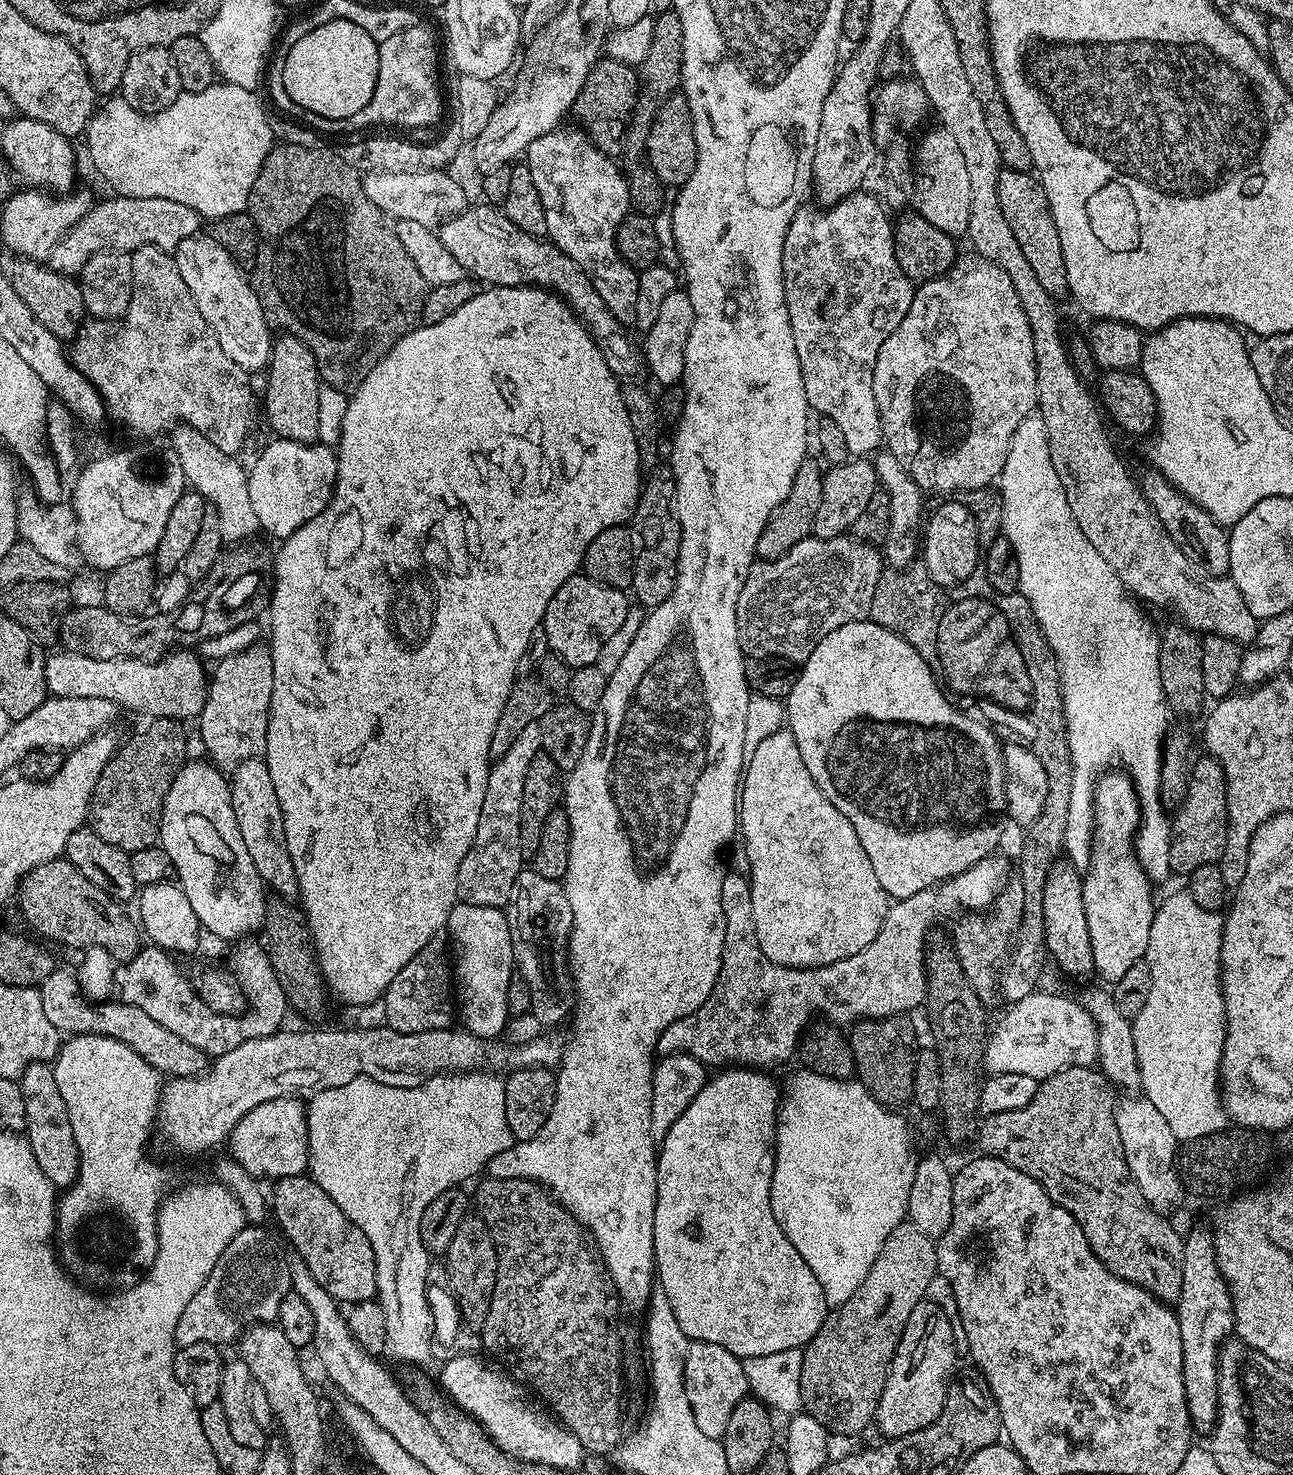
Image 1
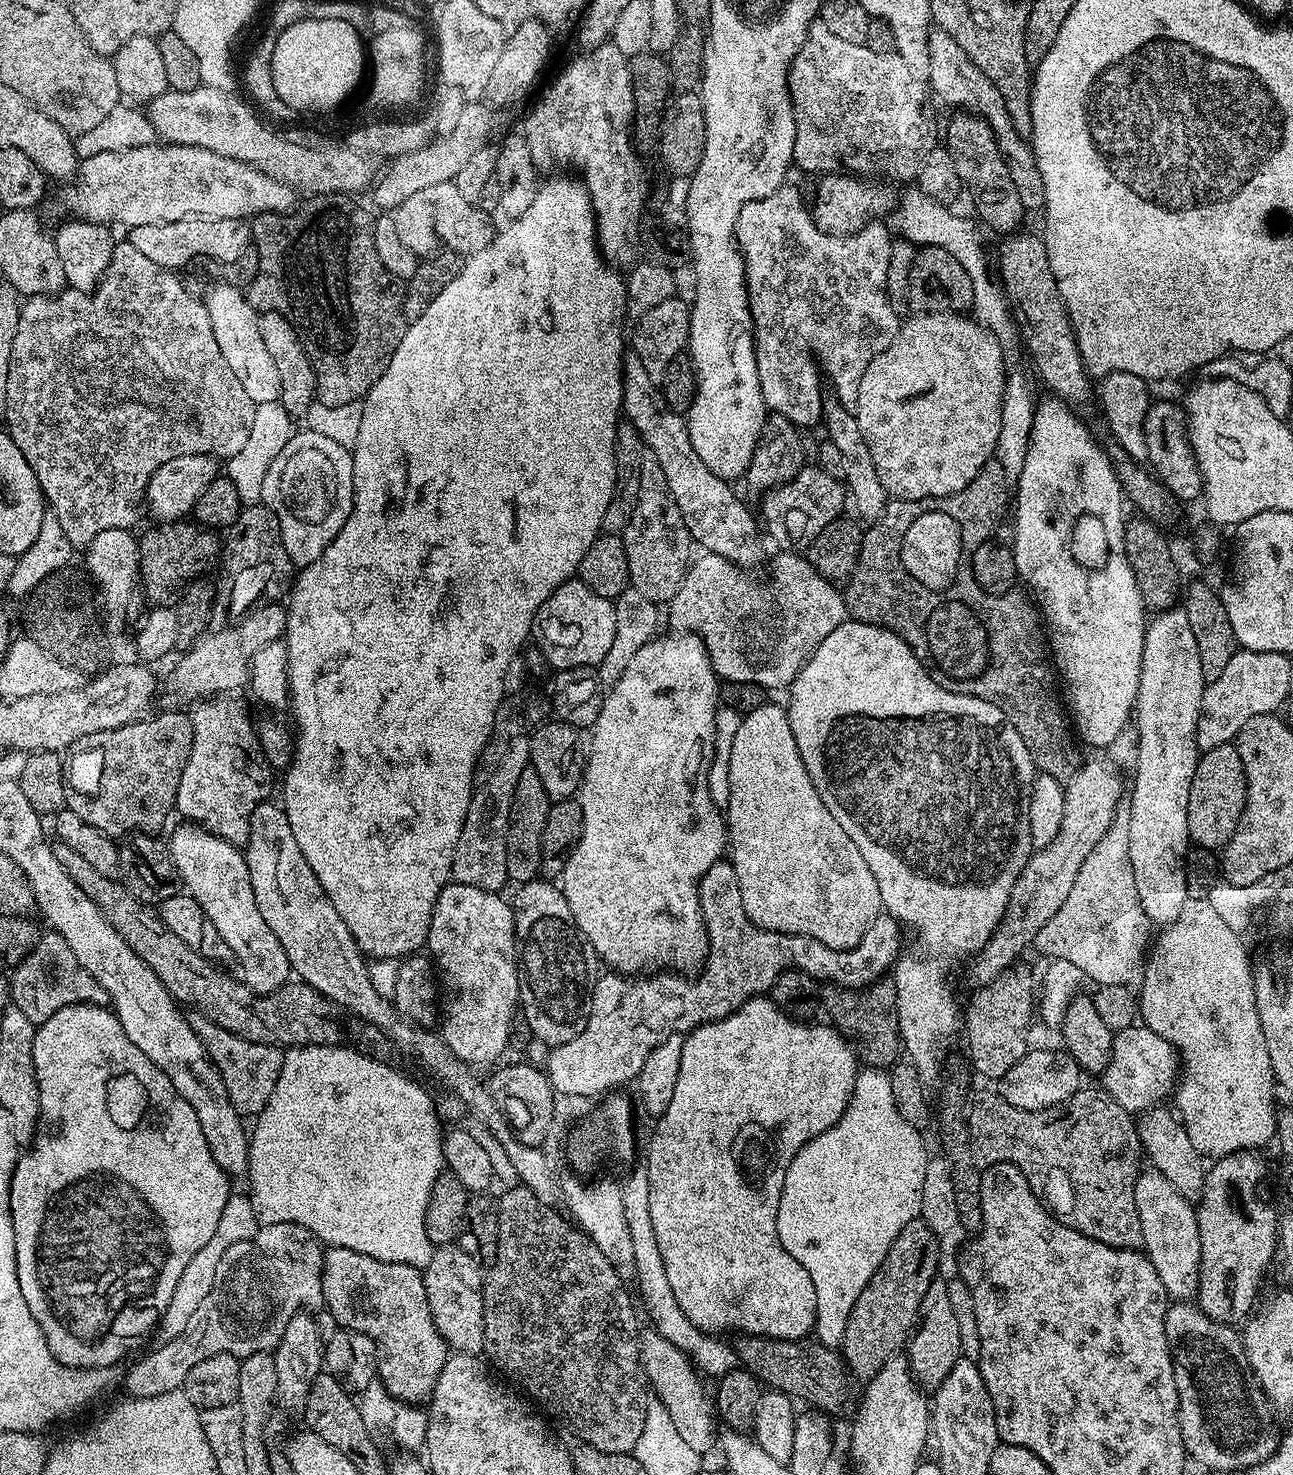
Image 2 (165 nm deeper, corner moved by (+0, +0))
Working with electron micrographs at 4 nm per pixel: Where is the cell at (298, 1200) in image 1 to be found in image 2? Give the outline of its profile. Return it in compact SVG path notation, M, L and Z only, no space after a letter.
M332 1246L324 1253L324 1269L320 1277L323 1307L328 1307L329 1314L338 1322L336 1324L341 1329L360 1331L376 1343L378 1379L392 1399L407 1405L423 1405L431 1397L438 1374L450 1355L448 1344L436 1329L430 1312L423 1271L409 1264L382 1262L358 1250Z

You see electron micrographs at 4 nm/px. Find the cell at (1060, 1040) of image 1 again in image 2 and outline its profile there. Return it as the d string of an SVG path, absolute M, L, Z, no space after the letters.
M1143 1026L1124 1028L1112 1038L1112 1056L1102 1073L1102 1087L1126 1111L1139 1113L1149 1102L1164 1102L1173 1095L1182 1065L1176 1048L1166 1038Z

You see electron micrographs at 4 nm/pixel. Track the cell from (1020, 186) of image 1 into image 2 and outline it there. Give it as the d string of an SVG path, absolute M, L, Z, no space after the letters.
M963 110L955 113L956 117L946 128L946 151L951 156L960 183L972 195L976 203L976 212L996 232L1012 234L1024 220L1026 209L1022 202L1022 194L1018 194L1018 186L1014 186L1014 178L1010 178L1010 166L994 138L994 130L981 116L973 116Z

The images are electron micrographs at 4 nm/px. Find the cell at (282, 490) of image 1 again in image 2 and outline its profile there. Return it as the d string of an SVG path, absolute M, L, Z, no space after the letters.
M318 430L297 431L266 474L266 482L262 484L262 496L263 507L268 508L278 518L282 542L293 565L300 570L311 569L324 560L329 548L343 533L356 507L356 461L353 453L346 446L324 437Z

